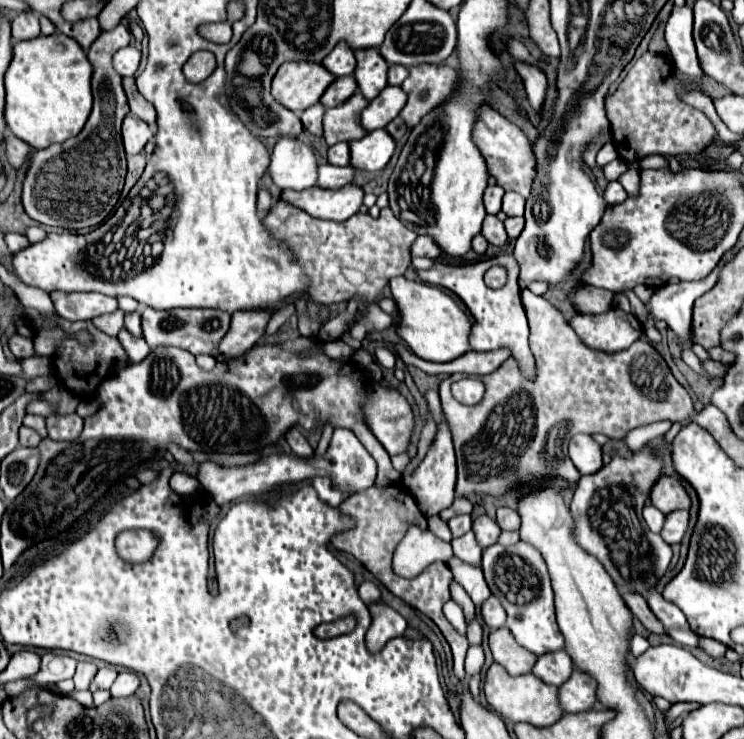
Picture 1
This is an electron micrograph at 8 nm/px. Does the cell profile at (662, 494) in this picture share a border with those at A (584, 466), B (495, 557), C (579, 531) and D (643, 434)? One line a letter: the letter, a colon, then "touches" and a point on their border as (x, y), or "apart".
A: apart
B: apart
C: touches (652, 488)
D: apart

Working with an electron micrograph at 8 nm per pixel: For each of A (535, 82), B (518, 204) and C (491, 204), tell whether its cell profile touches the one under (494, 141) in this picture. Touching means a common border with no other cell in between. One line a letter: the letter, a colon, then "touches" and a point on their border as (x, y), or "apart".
A: apart
B: touches (517, 193)
C: touches (501, 187)

